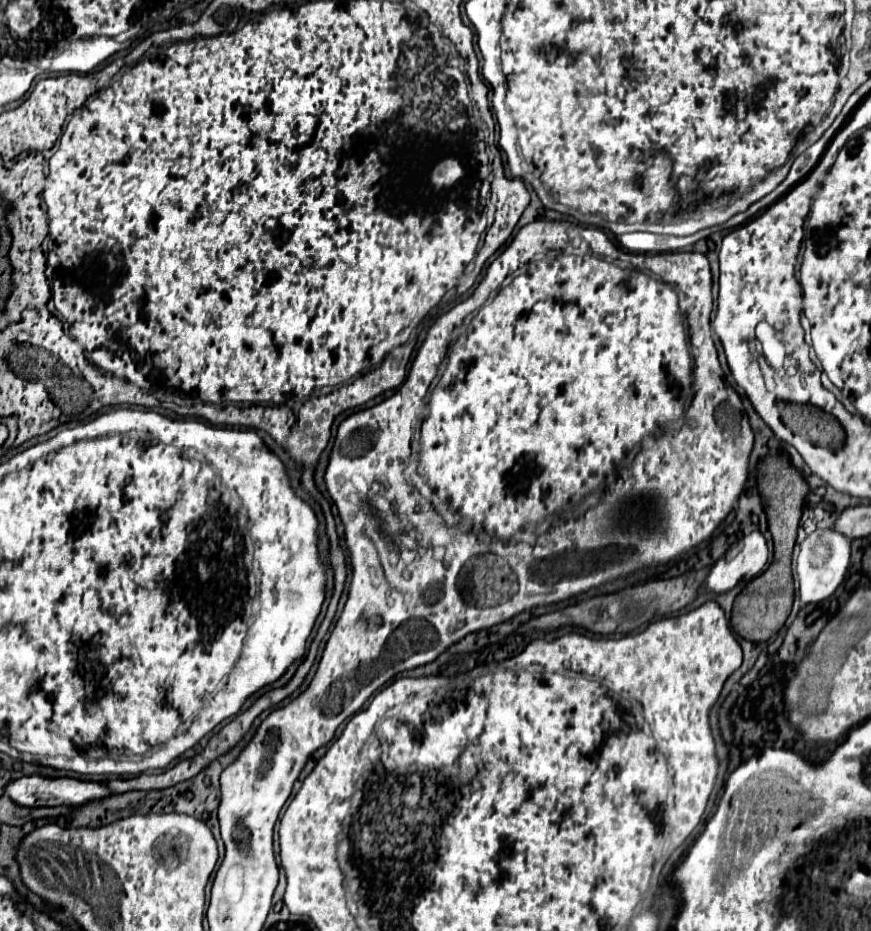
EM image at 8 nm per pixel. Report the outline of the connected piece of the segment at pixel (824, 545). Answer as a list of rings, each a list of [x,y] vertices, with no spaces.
[[[816,529],[800,545],[796,573],[798,573],[798,593],[802,603],[818,603],[830,597],[838,585],[844,581],[850,567],[850,539],[836,529]]]

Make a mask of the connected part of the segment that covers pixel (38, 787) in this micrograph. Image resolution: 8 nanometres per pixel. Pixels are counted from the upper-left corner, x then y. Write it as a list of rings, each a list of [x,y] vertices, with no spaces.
[[[28,775],[10,781],[4,787],[16,805],[22,807],[54,807],[54,805],[84,805],[90,799],[108,797],[110,789],[102,783],[80,781],[72,777],[40,777]]]

